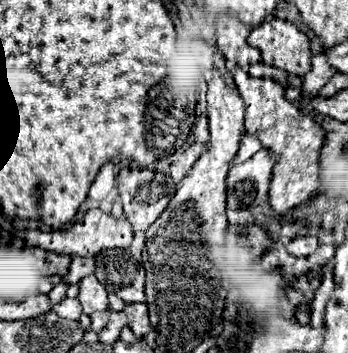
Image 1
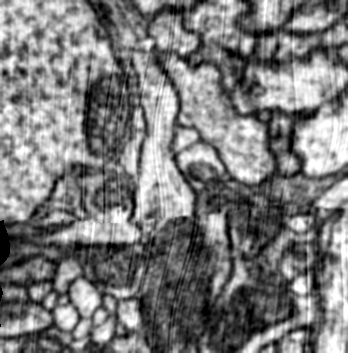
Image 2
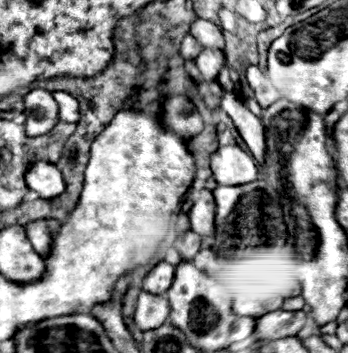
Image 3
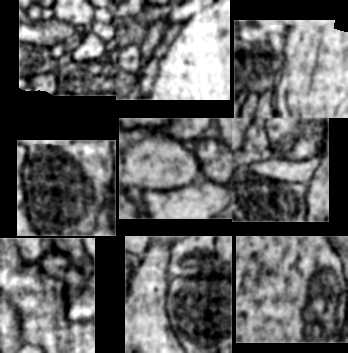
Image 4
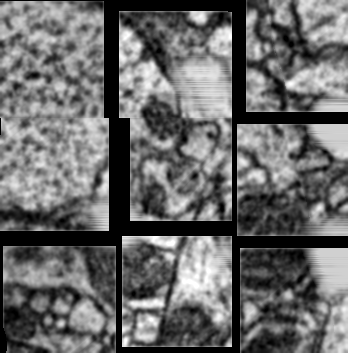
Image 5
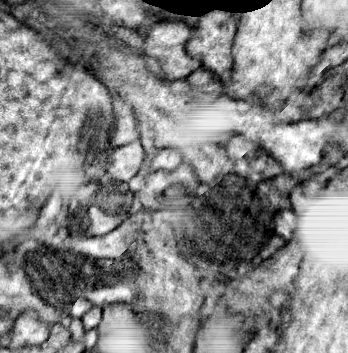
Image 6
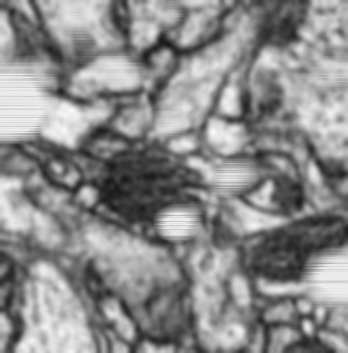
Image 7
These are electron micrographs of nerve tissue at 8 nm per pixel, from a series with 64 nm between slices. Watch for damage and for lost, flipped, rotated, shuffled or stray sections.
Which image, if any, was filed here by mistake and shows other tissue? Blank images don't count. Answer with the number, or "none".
3

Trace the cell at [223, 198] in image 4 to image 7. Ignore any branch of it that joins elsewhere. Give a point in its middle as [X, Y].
[67, 125]

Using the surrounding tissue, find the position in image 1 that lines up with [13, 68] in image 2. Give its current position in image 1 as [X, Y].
[65, 58]

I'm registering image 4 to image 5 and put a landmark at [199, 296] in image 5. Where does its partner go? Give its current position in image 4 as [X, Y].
[65, 159]

